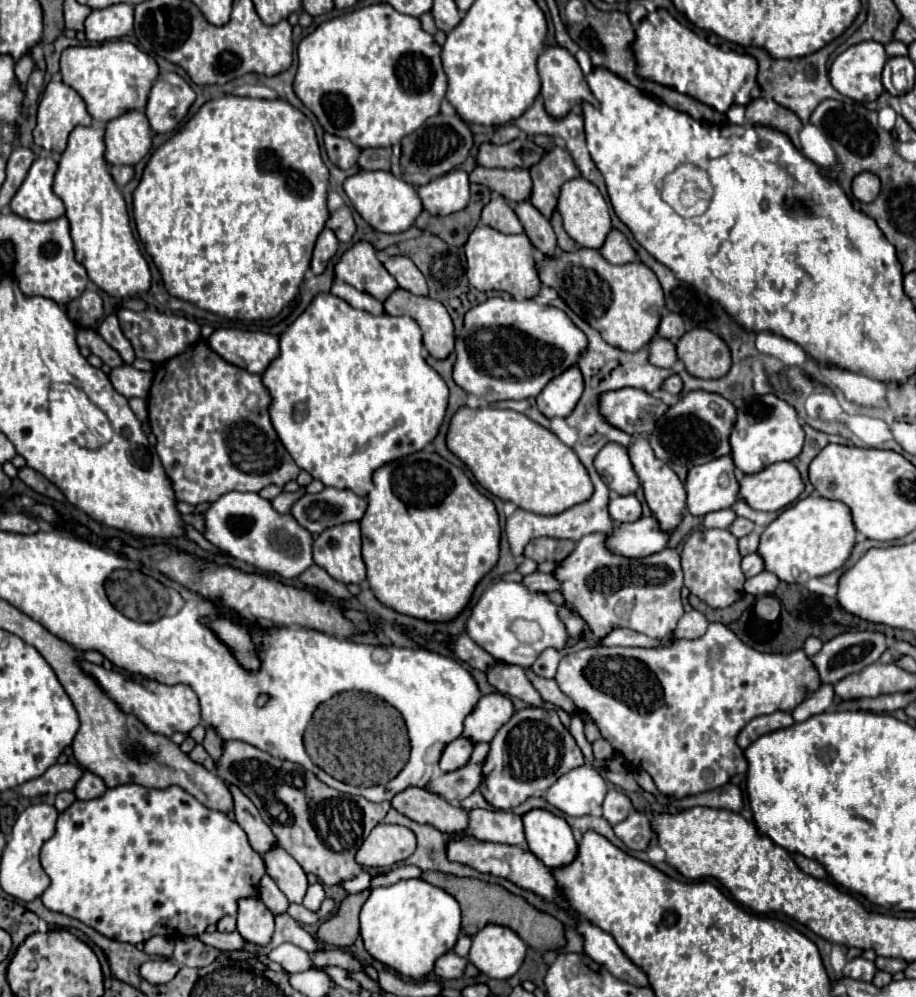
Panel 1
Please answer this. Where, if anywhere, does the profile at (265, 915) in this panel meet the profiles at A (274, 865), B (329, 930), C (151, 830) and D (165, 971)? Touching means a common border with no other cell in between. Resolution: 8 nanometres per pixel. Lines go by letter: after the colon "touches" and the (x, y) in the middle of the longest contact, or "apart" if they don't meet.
A: apart
B: apart
C: touches (244, 898)
D: apart

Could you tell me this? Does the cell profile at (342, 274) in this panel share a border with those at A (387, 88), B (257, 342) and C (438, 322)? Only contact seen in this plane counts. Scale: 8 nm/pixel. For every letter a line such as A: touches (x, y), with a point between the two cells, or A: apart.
A: apart
B: apart
C: touches (390, 294)

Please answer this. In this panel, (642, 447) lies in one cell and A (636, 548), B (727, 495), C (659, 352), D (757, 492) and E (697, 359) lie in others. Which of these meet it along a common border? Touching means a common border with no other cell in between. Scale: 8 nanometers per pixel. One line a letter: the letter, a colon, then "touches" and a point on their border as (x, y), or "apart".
A: touches (658, 526)
B: touches (685, 494)
C: apart
D: apart
E: apart

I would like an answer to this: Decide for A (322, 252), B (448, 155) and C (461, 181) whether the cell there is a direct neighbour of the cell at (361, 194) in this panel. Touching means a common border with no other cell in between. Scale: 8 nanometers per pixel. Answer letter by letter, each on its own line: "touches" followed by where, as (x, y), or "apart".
A: apart
B: touches (392, 173)
C: touches (419, 198)

